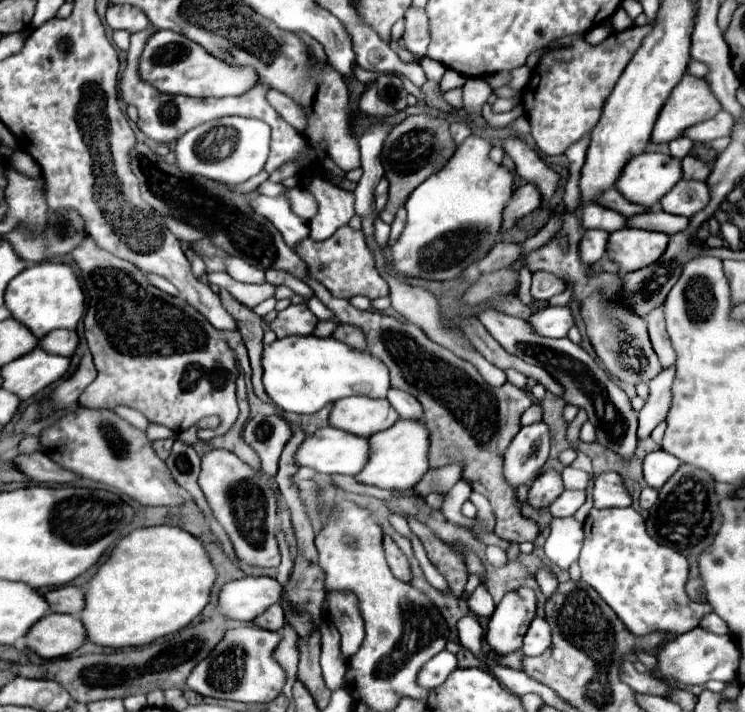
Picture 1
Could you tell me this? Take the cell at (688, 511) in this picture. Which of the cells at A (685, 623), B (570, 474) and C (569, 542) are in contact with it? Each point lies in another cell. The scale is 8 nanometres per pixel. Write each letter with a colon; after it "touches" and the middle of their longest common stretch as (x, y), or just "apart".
A: touches (681, 554)
B: apart
C: apart

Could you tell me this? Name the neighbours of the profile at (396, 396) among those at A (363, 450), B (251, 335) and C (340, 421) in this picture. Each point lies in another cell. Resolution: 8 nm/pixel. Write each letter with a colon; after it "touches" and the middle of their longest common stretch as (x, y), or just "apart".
A: apart
B: apart
C: touches (393, 406)

